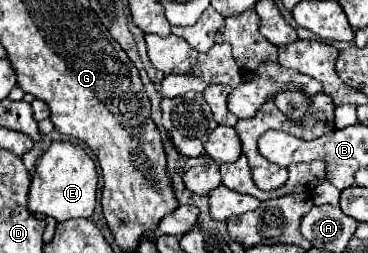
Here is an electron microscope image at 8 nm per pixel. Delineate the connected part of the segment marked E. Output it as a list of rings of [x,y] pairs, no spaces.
[[[52,142],[36,164],[36,174],[32,176],[28,194],[28,210],[32,214],[52,216],[58,222],[78,216],[90,218],[96,208],[96,186],[98,172],[94,160],[82,146],[74,146],[72,142]]]

